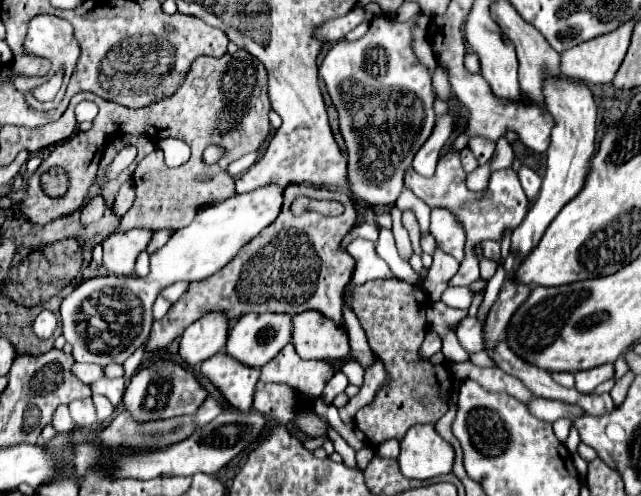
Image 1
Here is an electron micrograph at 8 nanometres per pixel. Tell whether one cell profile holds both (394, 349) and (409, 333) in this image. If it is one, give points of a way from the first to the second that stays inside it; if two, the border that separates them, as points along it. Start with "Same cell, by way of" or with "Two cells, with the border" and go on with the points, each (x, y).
Same cell, by way of (398, 338)

